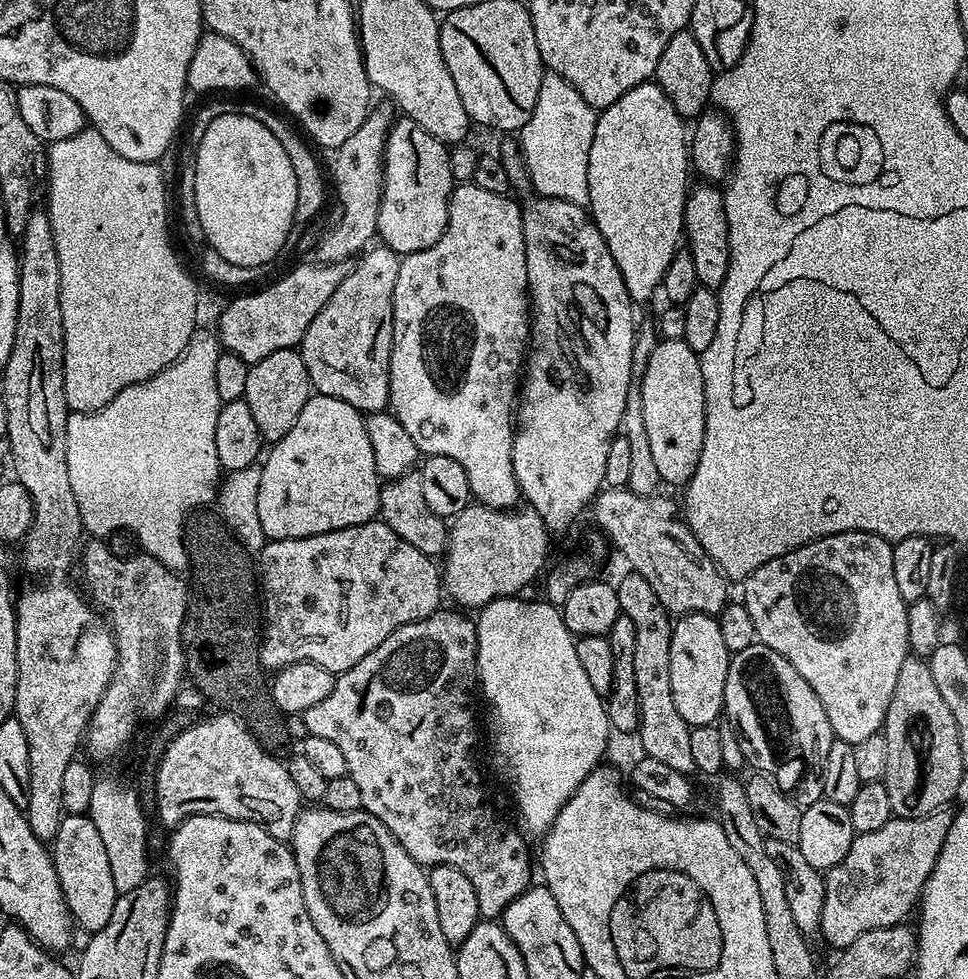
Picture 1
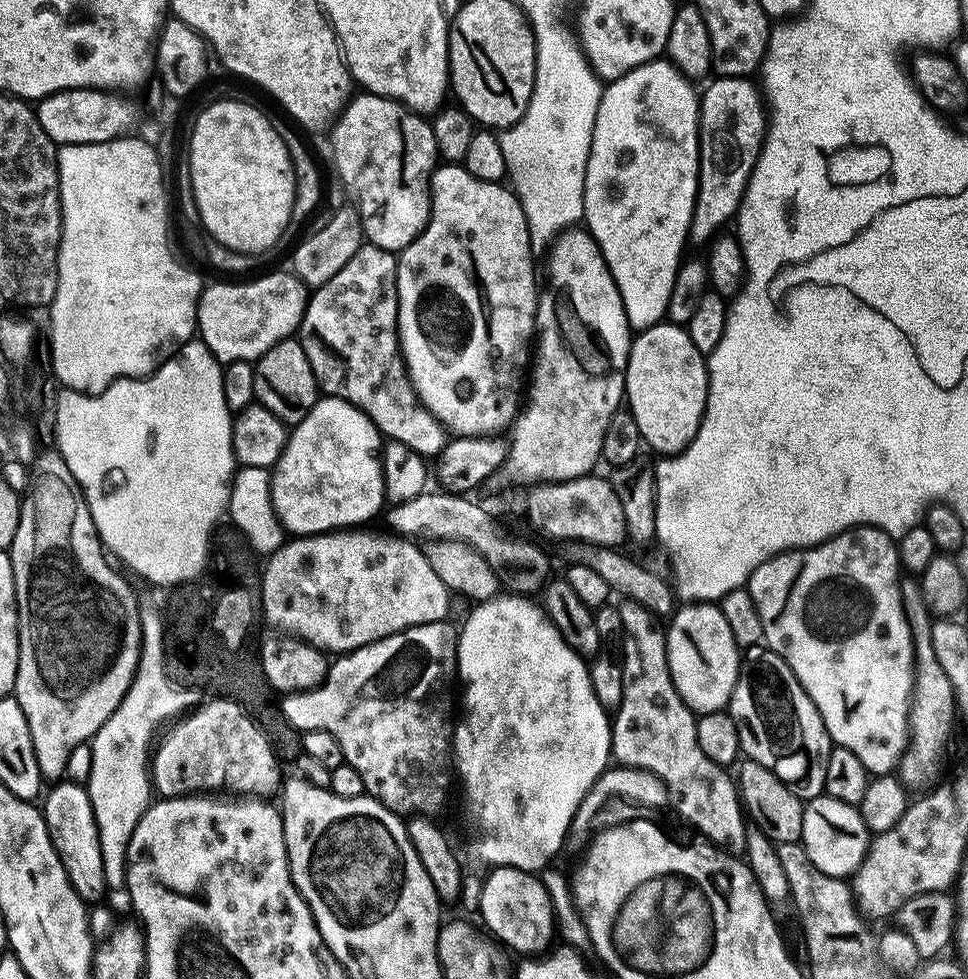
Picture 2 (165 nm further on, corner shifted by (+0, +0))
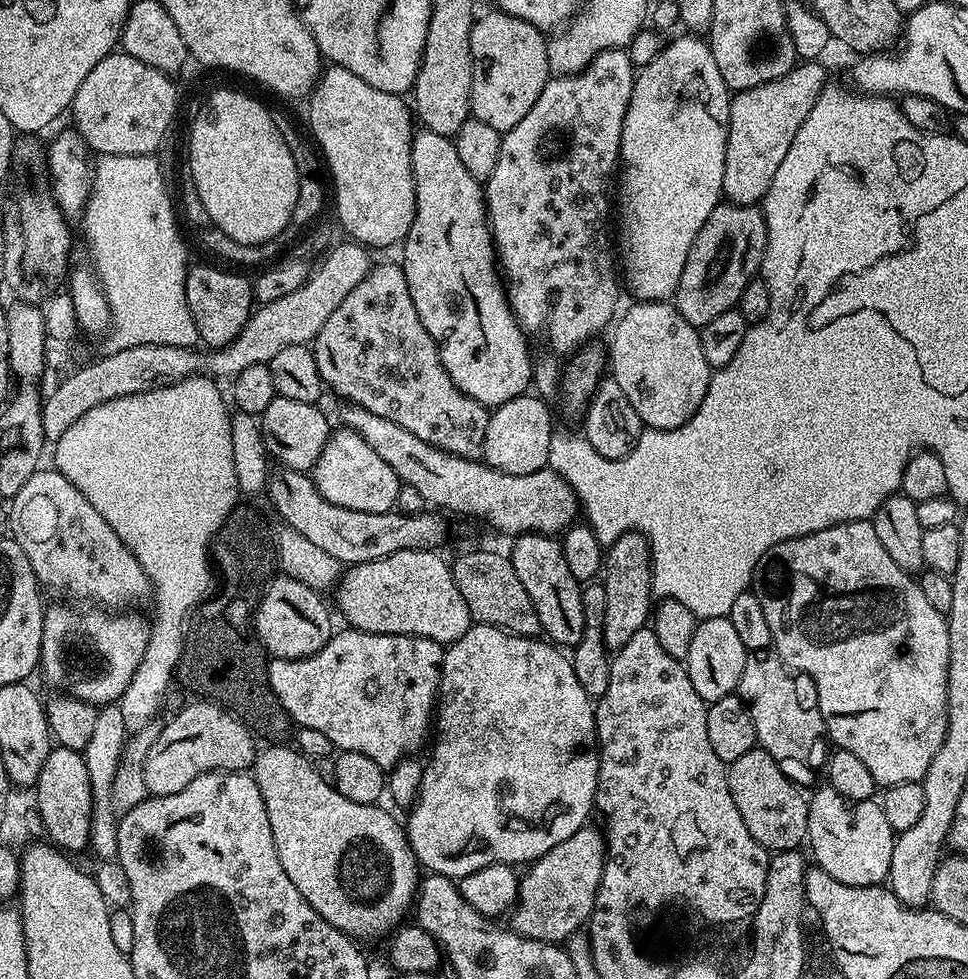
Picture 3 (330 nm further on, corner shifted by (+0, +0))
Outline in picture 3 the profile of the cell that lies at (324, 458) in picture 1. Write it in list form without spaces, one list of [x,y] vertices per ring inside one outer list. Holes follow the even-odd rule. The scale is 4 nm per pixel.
[[[340,426],[337,429],[329,435],[315,468],[310,472],[322,498],[334,502],[334,506],[346,506],[346,510],[362,510],[366,514],[393,511],[402,487],[394,470],[378,458],[366,438],[359,436],[353,428]]]

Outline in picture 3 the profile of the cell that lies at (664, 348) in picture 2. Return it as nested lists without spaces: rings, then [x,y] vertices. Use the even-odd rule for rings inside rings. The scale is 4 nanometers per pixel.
[[[663,300],[632,302],[623,312],[624,309],[611,329],[612,345],[607,345],[606,348],[611,379],[616,380],[622,394],[630,398],[630,406],[638,410],[638,418],[645,426],[658,430],[681,428],[696,413],[698,406],[702,406],[702,400],[711,389],[714,375],[714,369],[706,362],[706,354],[702,354],[697,325],[686,322],[678,309]]]

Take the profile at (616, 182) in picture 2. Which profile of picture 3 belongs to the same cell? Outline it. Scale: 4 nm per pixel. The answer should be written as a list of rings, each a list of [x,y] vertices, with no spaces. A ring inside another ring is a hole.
[[[683,34],[677,40],[669,39],[664,48],[650,63],[643,65],[636,72],[636,81],[632,84],[630,102],[626,106],[626,114],[622,122],[622,138],[620,139],[620,158],[618,161],[618,188],[620,184],[620,244],[618,240],[618,252],[624,255],[622,260],[622,280],[633,292],[637,301],[663,300],[671,301],[678,290],[678,282],[682,278],[682,266],[686,266],[686,258],[690,254],[690,246],[694,246],[694,238],[698,238],[698,230],[710,218],[717,204],[722,200],[723,166],[726,160],[727,132],[728,132],[728,108],[730,101],[730,89],[728,83],[722,78],[718,70],[718,62],[714,62],[714,54],[711,48],[699,35]]]

